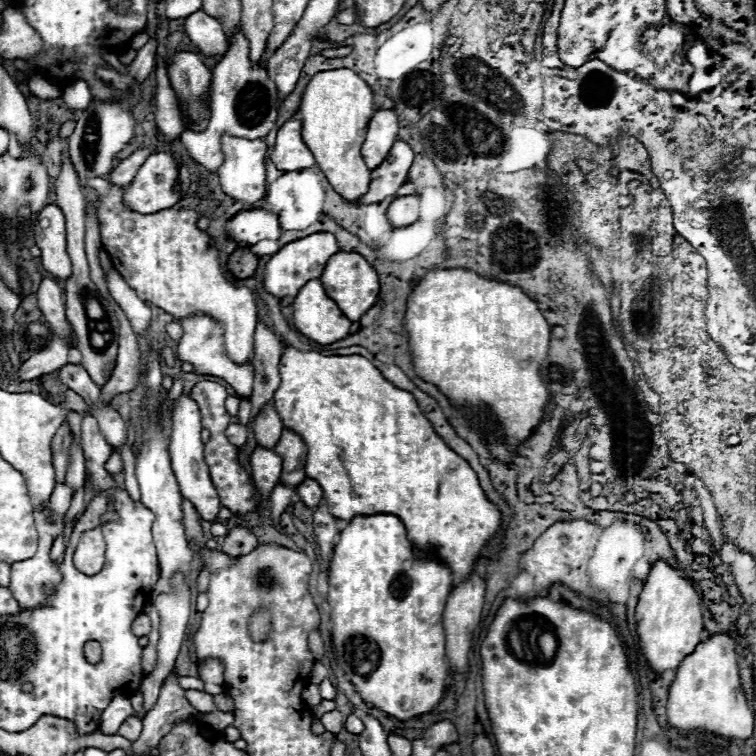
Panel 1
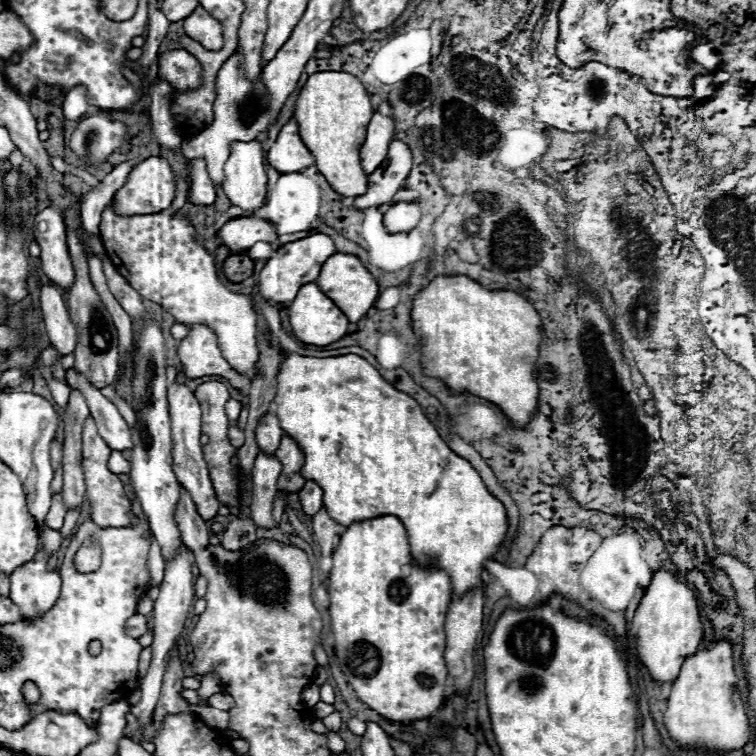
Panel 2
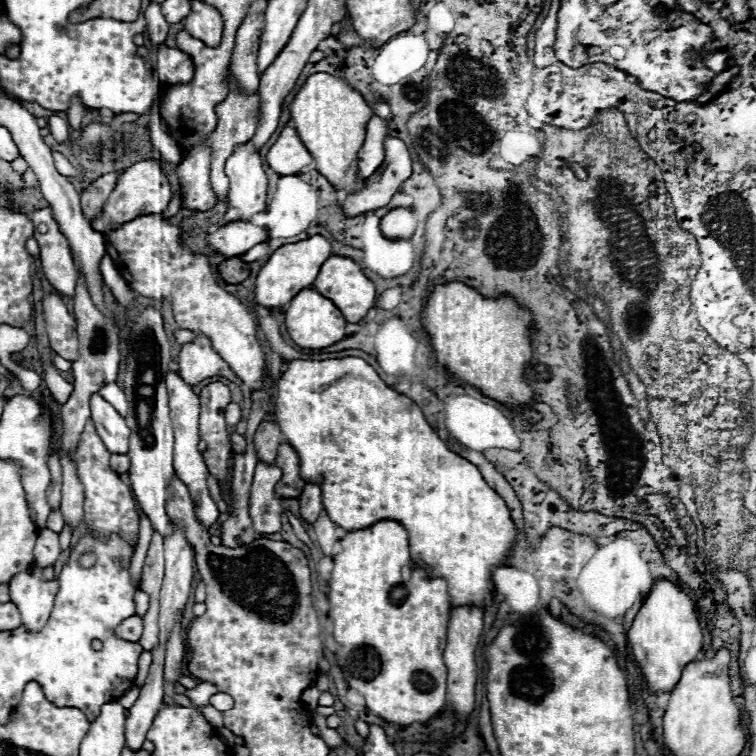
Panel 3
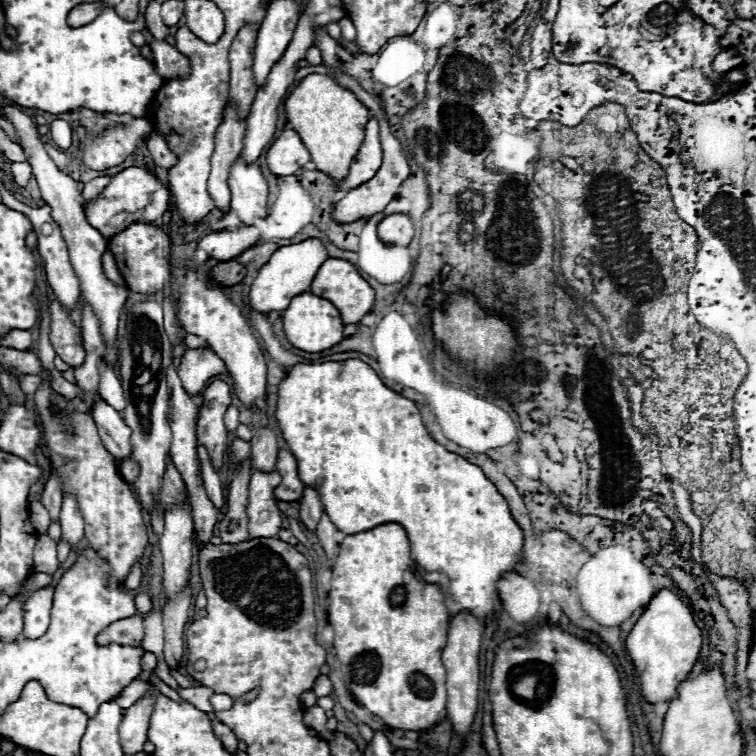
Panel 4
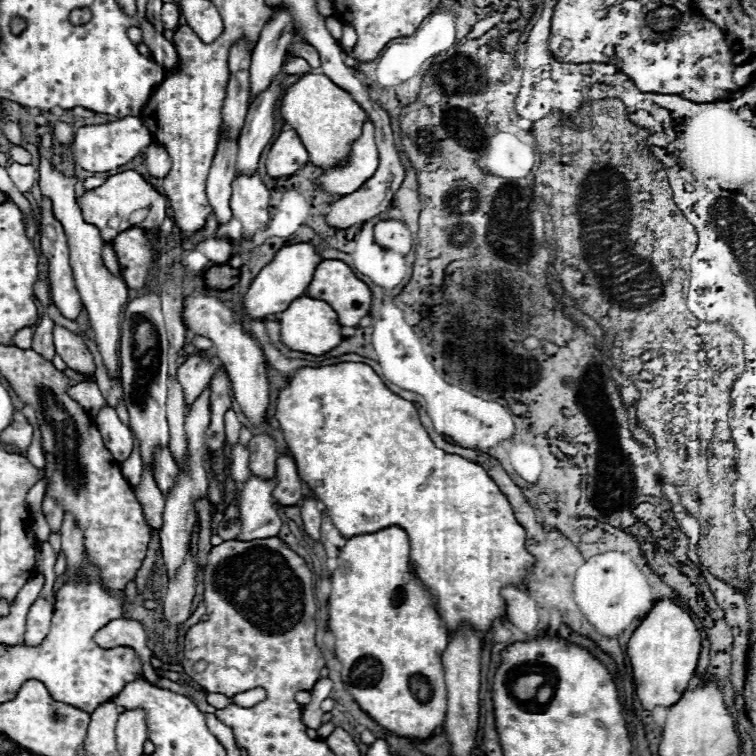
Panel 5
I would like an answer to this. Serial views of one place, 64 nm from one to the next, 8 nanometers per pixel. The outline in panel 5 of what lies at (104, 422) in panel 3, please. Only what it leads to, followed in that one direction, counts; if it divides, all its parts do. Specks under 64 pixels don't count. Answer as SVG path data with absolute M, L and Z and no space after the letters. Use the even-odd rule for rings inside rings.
M106 406L98 418L94 420L102 438L104 438L104 444L106 448L112 452L112 456L118 460L118 462L124 462L128 460L130 452L132 452L132 446L134 446L134 440L132 440L132 432L128 426L124 426L120 422L120 418L116 416L116 410Z

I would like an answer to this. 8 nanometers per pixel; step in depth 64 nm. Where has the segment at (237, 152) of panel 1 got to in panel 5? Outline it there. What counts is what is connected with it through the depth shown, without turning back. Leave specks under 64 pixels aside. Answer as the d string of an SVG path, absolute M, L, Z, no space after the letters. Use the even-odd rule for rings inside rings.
M238 176L232 182L232 212L242 222L242 236L254 240L262 226L268 224L270 190L262 184L260 176Z

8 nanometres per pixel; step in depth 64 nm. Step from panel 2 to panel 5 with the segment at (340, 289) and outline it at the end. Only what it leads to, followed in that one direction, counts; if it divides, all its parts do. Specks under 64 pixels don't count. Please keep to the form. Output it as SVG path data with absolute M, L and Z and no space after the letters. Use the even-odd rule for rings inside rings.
M322 260L316 266L316 272L314 272L314 278L306 290L306 296L328 302L338 314L340 326L358 326L358 322L368 314L370 300L372 300L370 288L362 280L358 280L356 274L340 260Z

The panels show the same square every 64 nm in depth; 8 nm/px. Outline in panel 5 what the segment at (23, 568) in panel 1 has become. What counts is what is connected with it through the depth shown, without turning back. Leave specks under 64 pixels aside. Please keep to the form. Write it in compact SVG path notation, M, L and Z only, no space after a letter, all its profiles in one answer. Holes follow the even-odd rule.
M38 598L28 612L28 626L26 626L26 634L24 634L24 644L26 646L38 646L48 630L50 630L50 618L52 618L52 604L44 598Z

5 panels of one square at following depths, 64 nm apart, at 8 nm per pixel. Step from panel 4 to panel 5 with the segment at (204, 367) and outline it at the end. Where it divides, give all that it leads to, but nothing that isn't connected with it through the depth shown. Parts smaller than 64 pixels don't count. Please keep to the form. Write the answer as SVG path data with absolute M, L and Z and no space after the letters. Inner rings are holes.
M194 354L178 368L178 382L184 390L184 400L188 406L198 398L218 366L218 362L208 362L206 358Z

